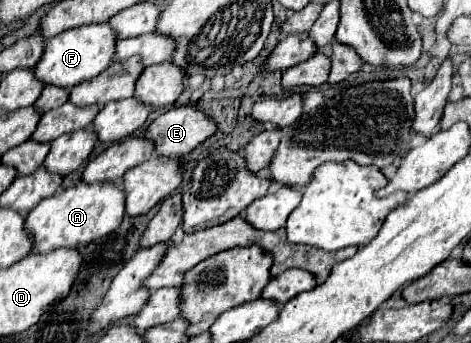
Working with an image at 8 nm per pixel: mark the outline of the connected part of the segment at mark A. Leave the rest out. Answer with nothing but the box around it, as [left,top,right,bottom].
[25,182,125,254]

